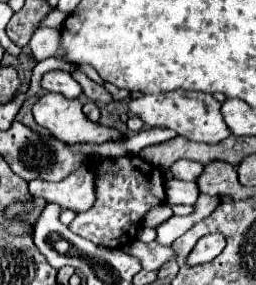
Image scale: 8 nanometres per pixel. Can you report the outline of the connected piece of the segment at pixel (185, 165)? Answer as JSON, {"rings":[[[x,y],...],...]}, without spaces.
{"rings":[[[189,159],[175,161],[171,169],[173,169],[173,175],[177,179],[183,179],[183,181],[197,181],[199,175],[203,173],[203,165],[195,163],[195,161],[189,161]]]}

